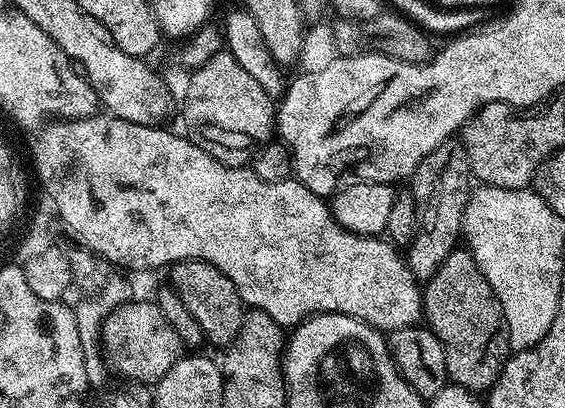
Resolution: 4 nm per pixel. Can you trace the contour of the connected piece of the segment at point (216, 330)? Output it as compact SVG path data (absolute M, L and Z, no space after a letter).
M198 259L177 262L171 267L170 272L171 285L181 296L194 320L198 322L207 343L220 348L226 348L233 343L242 327L246 308L232 280L224 276L214 265Z

